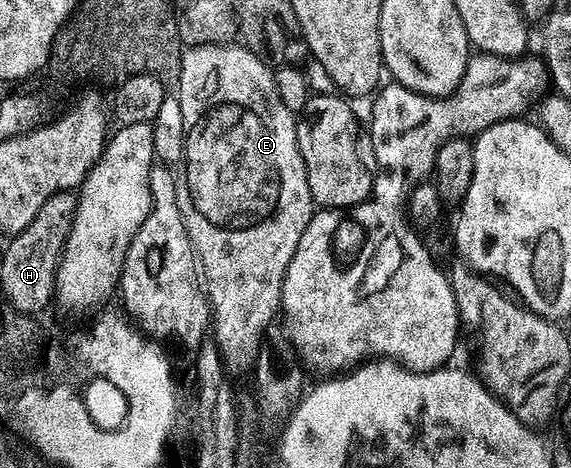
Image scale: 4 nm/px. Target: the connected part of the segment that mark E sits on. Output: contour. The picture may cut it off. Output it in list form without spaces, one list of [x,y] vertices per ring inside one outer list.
[[[240,42],[226,44],[198,44],[188,46],[184,56],[179,57],[180,62],[180,124],[184,127],[184,169],[178,172],[176,182],[176,197],[178,210],[182,210],[182,222],[186,226],[186,234],[190,238],[193,250],[196,251],[198,271],[202,277],[202,287],[208,298],[210,309],[210,328],[214,333],[216,344],[220,349],[223,365],[229,373],[239,368],[251,369],[262,349],[260,339],[265,339],[271,321],[276,312],[281,311],[280,291],[286,270],[290,266],[290,258],[294,258],[294,250],[298,250],[298,242],[306,230],[314,211],[310,182],[306,178],[306,166],[302,162],[302,154],[296,137],[297,117],[278,98],[278,86],[273,69],[257,53],[254,53]]]

